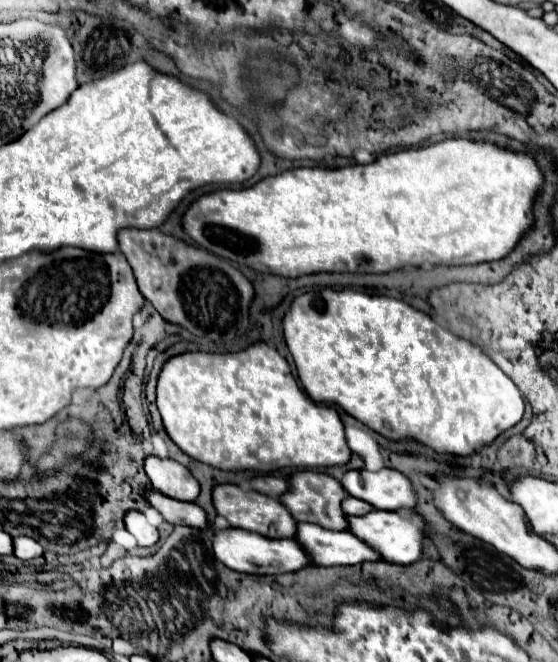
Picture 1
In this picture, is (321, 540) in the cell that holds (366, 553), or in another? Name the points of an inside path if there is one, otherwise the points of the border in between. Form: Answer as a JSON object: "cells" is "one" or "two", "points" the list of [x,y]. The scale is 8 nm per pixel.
{"cells":"one","points":[[344,544]]}

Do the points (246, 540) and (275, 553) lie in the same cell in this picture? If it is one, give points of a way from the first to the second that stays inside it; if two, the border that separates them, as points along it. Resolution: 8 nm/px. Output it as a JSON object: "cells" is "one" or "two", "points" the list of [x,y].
{"cells":"one","points":[[261,554]]}

